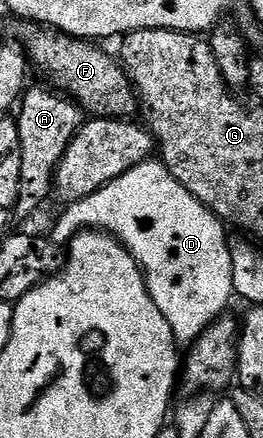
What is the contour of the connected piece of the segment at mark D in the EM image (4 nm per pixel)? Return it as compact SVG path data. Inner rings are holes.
M148 161L121 173L113 181L109 181L97 193L85 197L76 203L68 203L62 208L63 216L55 223L54 238L60 244L70 244L80 231L98 229L108 235L114 235L126 247L128 253L139 263L139 270L147 281L147 288L165 321L169 321L169 329L173 329L176 340L180 344L190 345L195 338L211 326L224 314L227 302L235 295L233 285L233 261L229 253L228 228L161 161Z

